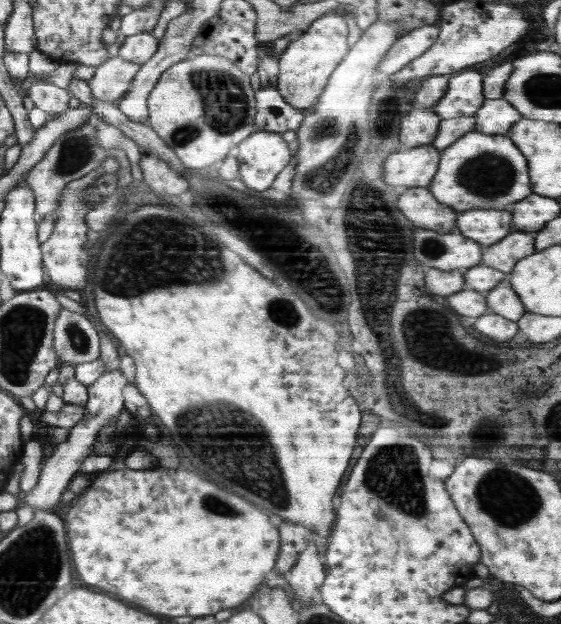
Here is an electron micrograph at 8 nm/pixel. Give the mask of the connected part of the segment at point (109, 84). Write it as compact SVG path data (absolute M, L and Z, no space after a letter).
M113 57L97 67L93 78L88 81L96 99L112 102L122 98L135 79L140 64Z

